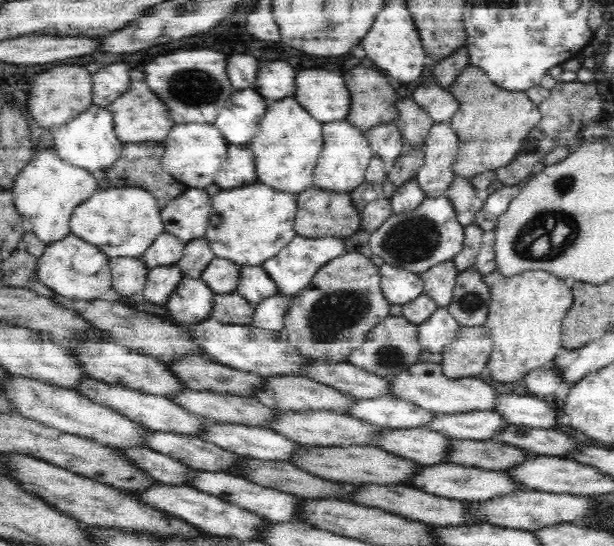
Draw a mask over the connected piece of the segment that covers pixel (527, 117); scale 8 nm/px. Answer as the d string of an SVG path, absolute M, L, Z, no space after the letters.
M476 65L464 67L448 88L459 104L451 120L459 140L456 160L451 168L454 174L472 178L514 162L524 137L542 118L538 103L532 101L526 91L512 91L496 85L484 69Z

